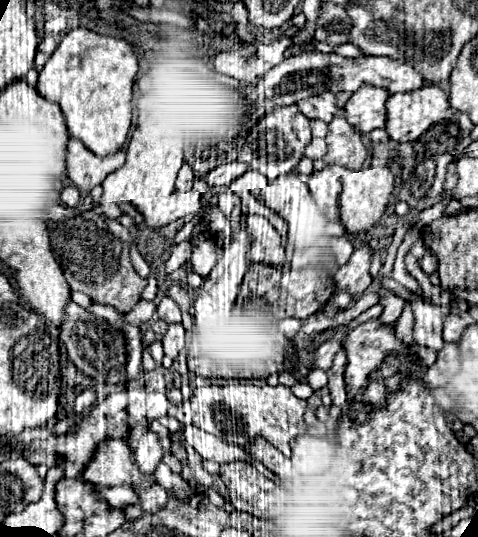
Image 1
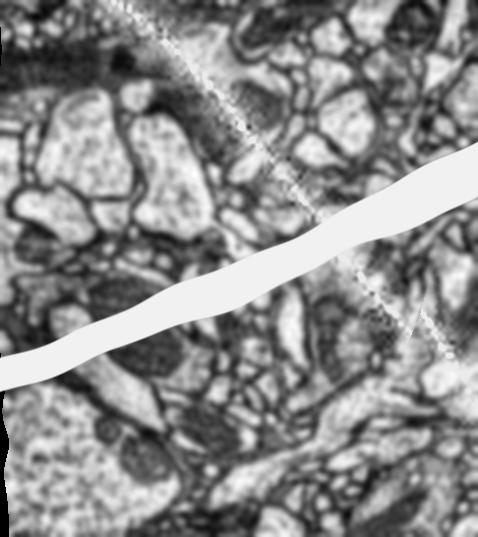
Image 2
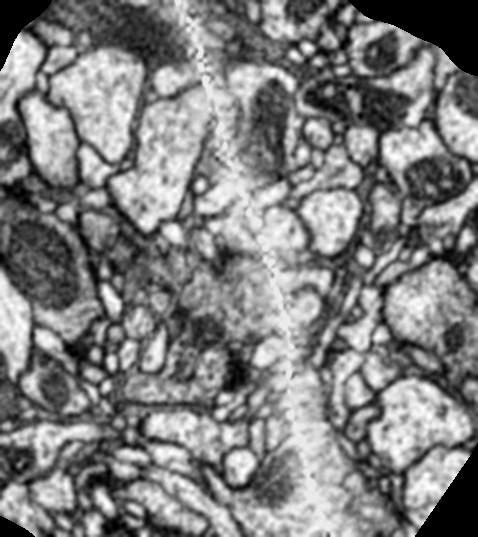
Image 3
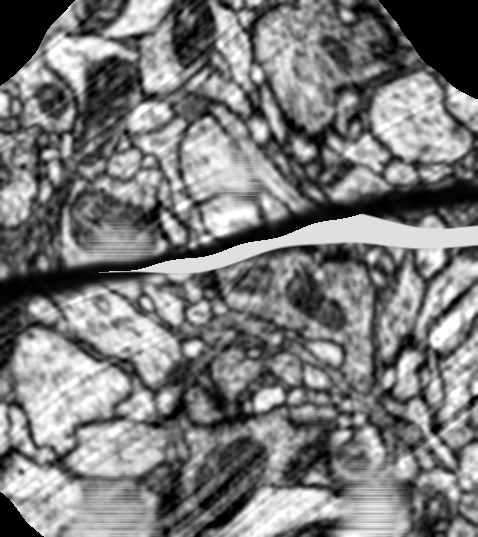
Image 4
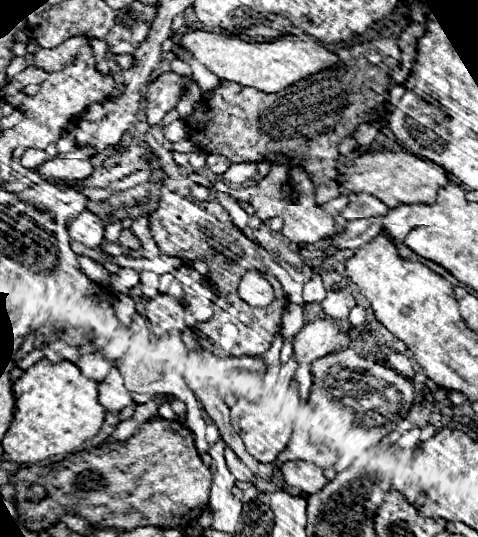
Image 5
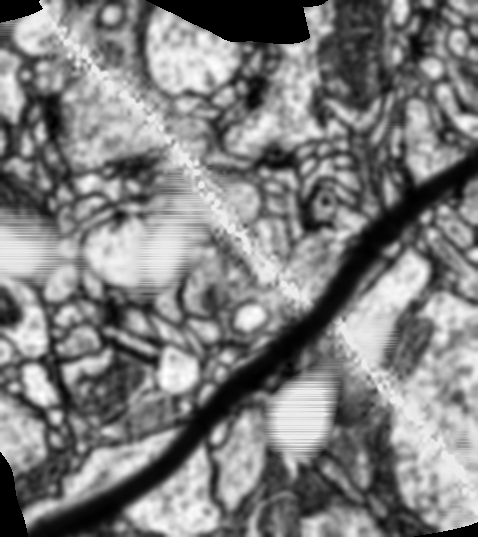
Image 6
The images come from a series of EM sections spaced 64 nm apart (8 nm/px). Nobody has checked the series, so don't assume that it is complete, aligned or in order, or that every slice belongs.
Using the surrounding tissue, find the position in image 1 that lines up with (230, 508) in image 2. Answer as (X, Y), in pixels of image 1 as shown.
(86, 445)

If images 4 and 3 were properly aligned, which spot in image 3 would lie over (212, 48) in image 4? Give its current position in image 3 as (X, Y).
(420, 204)

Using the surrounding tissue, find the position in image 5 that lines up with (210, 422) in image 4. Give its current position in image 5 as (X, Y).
(304, 168)

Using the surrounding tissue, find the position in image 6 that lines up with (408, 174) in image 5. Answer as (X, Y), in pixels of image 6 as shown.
(239, 485)

